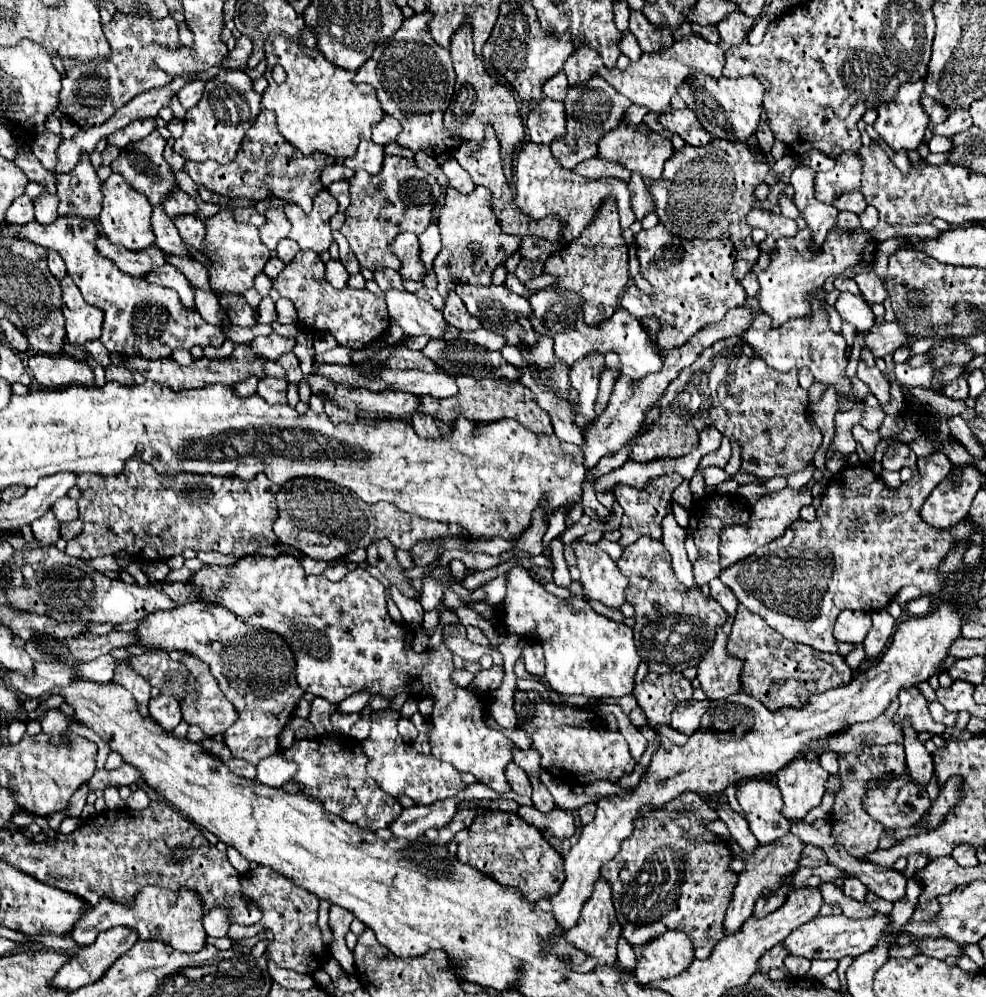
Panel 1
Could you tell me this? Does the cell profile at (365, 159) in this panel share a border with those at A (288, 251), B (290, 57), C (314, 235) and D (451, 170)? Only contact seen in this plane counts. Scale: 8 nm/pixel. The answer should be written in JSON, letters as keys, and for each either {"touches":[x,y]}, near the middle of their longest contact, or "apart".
{"A":"apart","B":{"touches":[357,147]},"C":"apart","D":"apart"}

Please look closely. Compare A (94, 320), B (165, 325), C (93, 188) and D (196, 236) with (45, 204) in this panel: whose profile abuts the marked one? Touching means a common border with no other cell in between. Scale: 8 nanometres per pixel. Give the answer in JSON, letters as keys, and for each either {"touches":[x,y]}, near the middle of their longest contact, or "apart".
{"A":"apart","B":{"touches":[45,223]},"C":{"touches":[58,203]},"D":"apart"}

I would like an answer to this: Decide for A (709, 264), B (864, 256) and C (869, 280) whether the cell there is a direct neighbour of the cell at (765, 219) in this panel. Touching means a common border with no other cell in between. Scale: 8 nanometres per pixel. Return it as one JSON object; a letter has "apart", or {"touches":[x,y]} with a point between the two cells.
{"A":"apart","B":{"touches":[787,235]},"C":"apart"}

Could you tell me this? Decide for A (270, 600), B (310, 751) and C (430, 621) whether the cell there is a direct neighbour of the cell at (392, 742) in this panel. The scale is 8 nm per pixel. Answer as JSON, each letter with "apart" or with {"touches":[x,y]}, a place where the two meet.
{"A":{"touches":[455,767]},"B":{"touches":[369,773]},"C":"apart"}

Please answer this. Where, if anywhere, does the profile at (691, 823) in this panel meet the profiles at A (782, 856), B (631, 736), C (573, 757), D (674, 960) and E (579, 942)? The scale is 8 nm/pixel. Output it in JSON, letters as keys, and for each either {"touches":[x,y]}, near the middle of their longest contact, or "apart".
{"A":{"touches":[728,905]},"B":"apart","C":"apart","D":{"touches":[671,930]},"E":{"touches":[613,904]}}

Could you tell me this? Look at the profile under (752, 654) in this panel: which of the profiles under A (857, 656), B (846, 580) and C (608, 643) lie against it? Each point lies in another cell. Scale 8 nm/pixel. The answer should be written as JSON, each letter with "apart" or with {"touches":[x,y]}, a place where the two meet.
{"A":{"touches":[848,666]},"B":{"touches":[785,637]},"C":"apart"}

